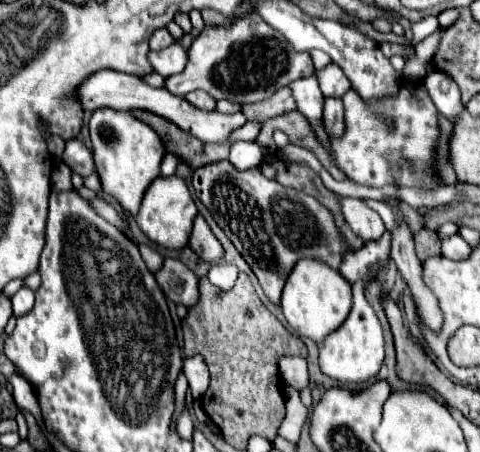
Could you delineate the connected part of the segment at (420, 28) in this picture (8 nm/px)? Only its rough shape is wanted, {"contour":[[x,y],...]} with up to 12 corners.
{"contour":[[427,16],[411,24],[413,40],[419,44],[439,28],[437,16]]}

